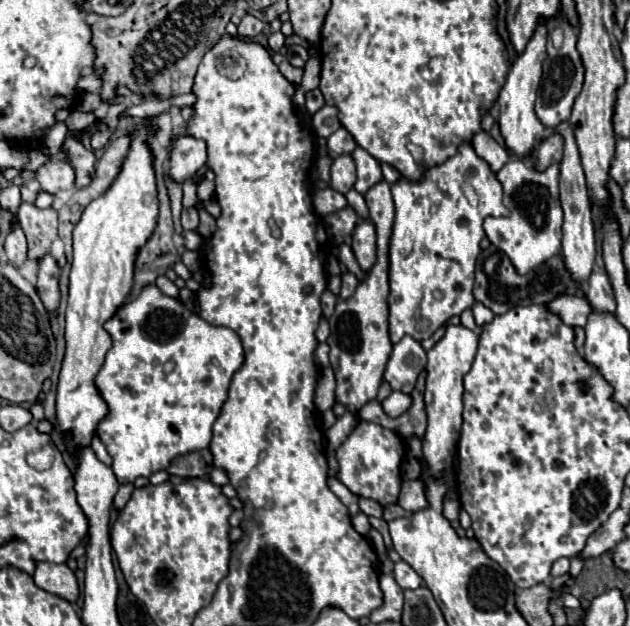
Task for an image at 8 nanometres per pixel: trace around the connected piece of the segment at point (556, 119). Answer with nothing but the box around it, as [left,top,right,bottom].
[534,16,584,128]

